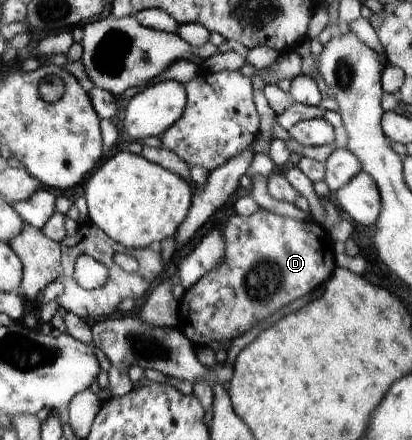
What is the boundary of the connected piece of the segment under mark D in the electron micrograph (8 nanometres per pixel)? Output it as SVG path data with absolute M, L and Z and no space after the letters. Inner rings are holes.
M260 208L249 217L238 216L237 214L233 215L229 217L224 224L219 225L219 227L224 231L224 238L226 241L226 254L223 263L201 277L201 279L199 279L197 283L194 283L188 290L185 290L182 298L178 300L180 314L177 327L181 330L183 335L186 335L186 337L190 339L193 346L217 347L222 343L230 343L230 341L233 341L235 338L247 333L247 331L257 325L259 321L265 322L267 317L271 317L273 313L279 311L279 309L283 309L283 307L289 305L291 301L303 297L303 295L307 295L307 293L311 293L317 285L325 283L336 268L335 258L333 257L333 246L335 241L333 241L327 231L312 219L309 221L308 219L295 220L292 218L284 218Z

